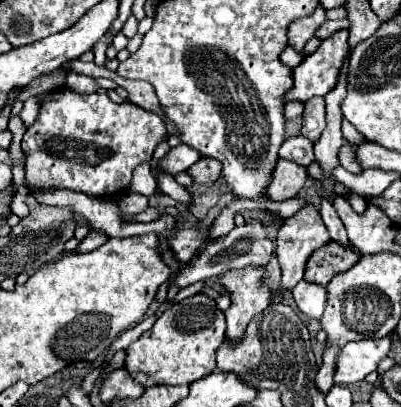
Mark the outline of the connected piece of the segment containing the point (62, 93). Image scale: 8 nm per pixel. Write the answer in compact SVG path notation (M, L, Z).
M61 88L43 100L37 120L23 136L25 186L41 192L67 188L95 198L117 198L127 192L133 170L149 162L163 140L165 122L155 112L131 100L115 104L107 94L75 94Z

